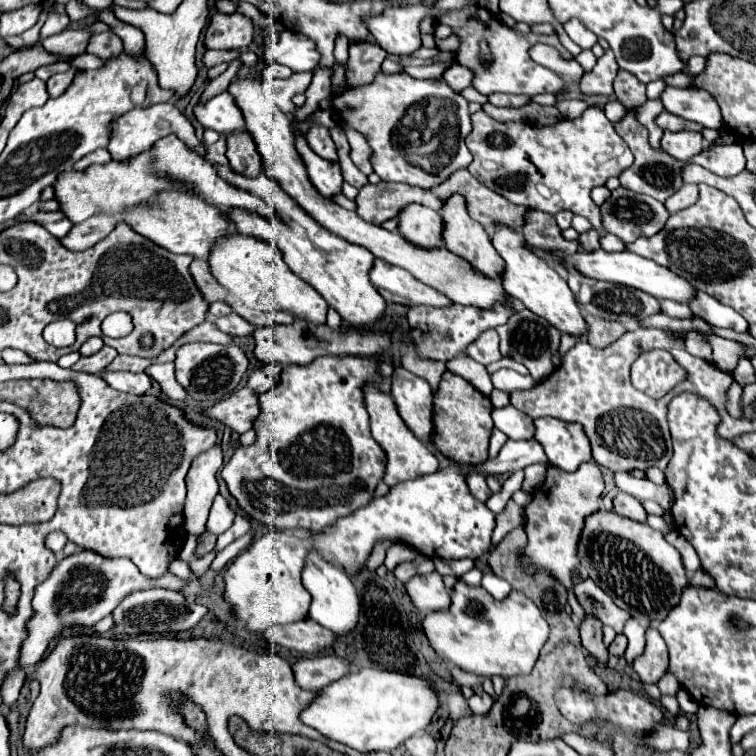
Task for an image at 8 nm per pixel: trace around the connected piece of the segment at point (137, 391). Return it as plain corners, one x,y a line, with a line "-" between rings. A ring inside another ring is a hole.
117,371
117,373
101,373
101,377
117,391
133,393
133,395
143,395
151,389
153,379
147,373
127,373
127,371

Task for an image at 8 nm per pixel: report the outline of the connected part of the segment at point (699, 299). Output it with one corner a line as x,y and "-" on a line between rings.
703,291
697,293
697,297
689,303
689,307
693,309
693,313
697,317
705,319
711,325
727,327
727,329
733,329
737,333
745,333
747,331
747,321
739,313
735,313
731,307
719,303
717,299
705,295

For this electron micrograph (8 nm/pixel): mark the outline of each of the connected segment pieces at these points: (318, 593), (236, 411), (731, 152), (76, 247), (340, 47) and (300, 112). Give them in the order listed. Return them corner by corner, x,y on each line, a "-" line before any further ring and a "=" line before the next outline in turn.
311,551
311,553
307,553
307,561
305,561
301,577
303,577
305,589
313,597
309,617
315,619
317,623
321,623
323,627
327,627
329,631
333,631
335,635
349,633
357,625
361,603
359,603
359,597
355,593
355,587
353,587
351,579
347,577
347,573
343,573
343,569
339,569
337,565
331,565
329,561
323,561
323,557
319,557
319,553
=
241,387
233,395
211,407
207,415
223,421
237,433
245,433
253,427
253,421
259,415
259,395
247,387
=
741,143
719,145
715,149
705,147
697,157
693,157
687,163
699,163
701,167
715,171
721,177
731,177
745,169
745,157
743,157
=
97,213
95,217
89,217
85,223
73,225
67,237
61,239
61,245
65,245
71,251
85,251
95,243
99,243
101,239
105,239
115,229
115,225
117,225
117,217
113,221
111,217
=
339,35
337,37
337,41
335,41
335,65
345,65
347,63
347,45
349,45
349,41
347,41
347,37
343,37
343,35
=
319,67
319,71
313,71
313,81
307,89
307,103
295,111
293,121
303,121
307,115
319,109
319,101
331,95
331,77
333,67

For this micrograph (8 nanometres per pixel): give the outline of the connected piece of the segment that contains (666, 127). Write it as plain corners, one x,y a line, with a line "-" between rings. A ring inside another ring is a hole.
663,111
663,113
655,119
655,125
661,127
663,131
673,131
673,133
685,131
685,129
691,129
691,131
701,131
701,129
703,129
703,125
693,123
693,121
685,121
685,119
681,119
681,117
677,117
677,115
671,115
671,113
667,113
667,111

